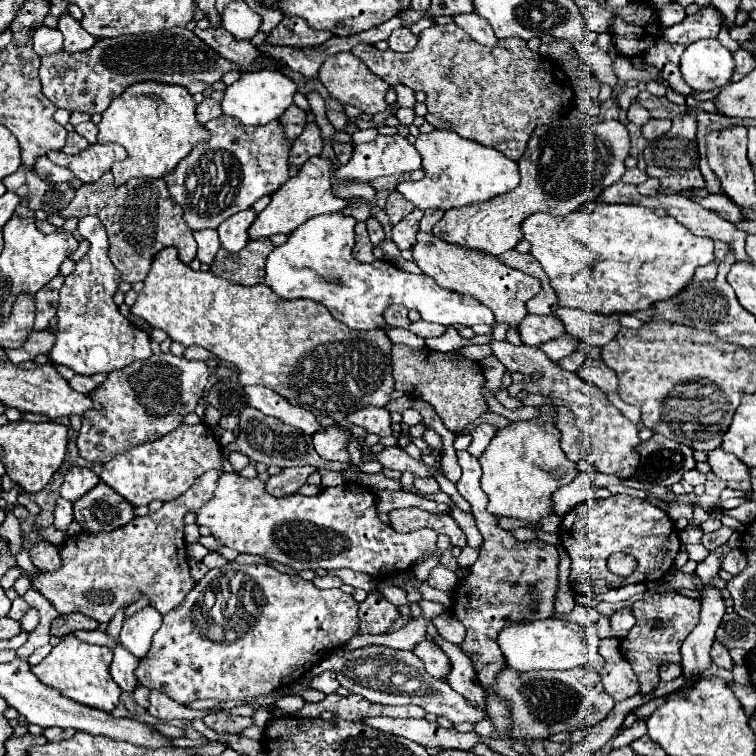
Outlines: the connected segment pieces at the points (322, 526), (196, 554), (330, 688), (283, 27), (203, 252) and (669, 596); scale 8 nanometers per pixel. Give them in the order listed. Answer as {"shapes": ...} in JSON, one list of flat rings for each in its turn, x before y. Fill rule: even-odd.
{"shapes":[[[224,473,218,481,214,497,206,503,206,507,198,511,196,523,210,527,216,539,220,539,226,547,236,549,238,553,262,555,268,561,278,561,296,571,302,571,302,569,316,571,318,567,326,571,352,569,358,573,372,575,374,579,384,579,384,577,394,577,402,571,408,571,424,555,430,559,438,553,438,547,436,547,438,535,434,529,418,529,410,533,394,531,390,525,378,519,376,497,370,491,364,491,360,483,352,483,352,481,344,481,336,487,328,487,314,497,304,497,300,493,294,493,278,499,264,491,264,483,260,479,244,479,238,473]],[[192,543,192,545,188,545,188,563,192,565,192,563,196,563,196,561,202,561,202,557,208,553,208,549,204,547,204,545,200,545,200,543]],[[324,671,324,673,320,673,316,679,310,681,310,687,312,687,312,689,318,689,318,691,324,691,326,695,330,695,330,693,334,693,340,685,338,685,338,681,336,681,336,673,334,673,334,671]],[[284,17,278,27,274,27,268,35,268,43,270,45,288,45,288,47,296,47,296,49,304,49,304,47,314,47,320,45,324,41,328,41,330,37,334,37,328,31,316,31,310,29,308,23,300,17]],[[204,229,204,231,196,231,194,233,194,239,198,243,198,259,200,263,206,263,210,265,216,251,220,249,220,241,218,241,218,233,212,231,212,229]],[[664,591,664,593,654,593,636,601,632,605,632,613,636,617,636,625,630,629,628,637,622,641,622,655,632,665,640,683,641,692,648,694,654,691,660,682,658,669,664,663,680,663,680,647,698,623,700,601,684,597,676,591]]]}

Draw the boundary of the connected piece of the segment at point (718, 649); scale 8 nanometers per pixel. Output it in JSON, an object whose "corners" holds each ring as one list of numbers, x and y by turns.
{"corners":[[718,641,712,645,712,661,714,661,714,665,718,665,720,669,728,669,728,671,734,669,734,661,732,661,732,657,728,655,728,649,726,649,722,643,718,643]]}

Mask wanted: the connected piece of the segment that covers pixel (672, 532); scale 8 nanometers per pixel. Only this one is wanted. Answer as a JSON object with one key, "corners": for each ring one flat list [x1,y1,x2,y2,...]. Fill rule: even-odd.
{"corners":[[610,495,608,499,592,499,592,501,584,501,580,505,576,505,572,511,568,511,562,517,562,525,558,531,558,537,562,541,562,545,566,547,570,559,572,559,572,573,570,573,570,585,576,593,596,593,602,595,608,589,618,589,630,583,650,583,650,581,660,581,674,565,674,557,680,551,680,539,678,539,678,531,672,523,672,519,668,517,666,511,652,507,648,501,638,499,638,497,630,497,630,495],[616,551,624,551,630,553,638,559,638,567,634,571,634,575,630,577,616,577,608,571,606,567,606,559,616,553]]}

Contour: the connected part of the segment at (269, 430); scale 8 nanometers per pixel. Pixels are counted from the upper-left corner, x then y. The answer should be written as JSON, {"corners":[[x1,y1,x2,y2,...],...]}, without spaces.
{"corners":[[246,407,240,413,240,435,236,437,236,441,232,443,234,451,240,451,244,455,248,455,252,461,256,463,264,463,264,465,276,465,276,467,294,467,294,465,314,465,316,469,324,469,324,461,320,459,320,455,316,455,314,447,312,447,312,437,304,435,302,431,298,431,292,425,280,423,280,419,264,415,262,411,256,411,254,407]]}

